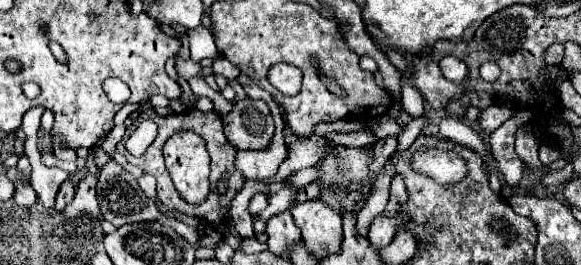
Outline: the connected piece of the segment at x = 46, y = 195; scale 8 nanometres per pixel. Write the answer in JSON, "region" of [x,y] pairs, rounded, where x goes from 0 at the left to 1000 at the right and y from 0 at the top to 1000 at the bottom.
{"region":[[[48,517],[45,525],[45,547],[41,547],[41,570],[55,615],[55,706],[62,713],[65,728],[65,751],[72,758],[72,774],[79,789],[90,789],[93,781],[93,758],[96,758],[96,728],[107,698],[107,683],[117,675],[117,653],[100,638],[100,630],[76,630],[69,608],[62,608],[59,592],[59,540],[55,525]]]}

